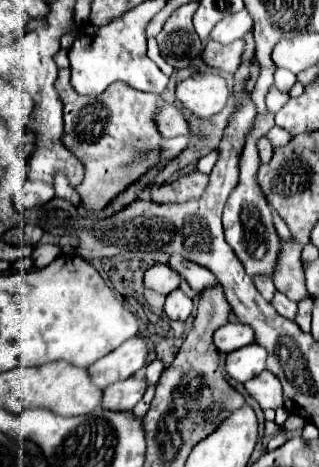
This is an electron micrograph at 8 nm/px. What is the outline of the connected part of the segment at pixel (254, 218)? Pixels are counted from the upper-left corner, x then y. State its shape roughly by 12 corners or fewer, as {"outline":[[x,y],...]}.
{"outline":[[258,114],[224,208],[226,242],[248,276],[274,278],[280,236],[256,182],[258,138]]}

